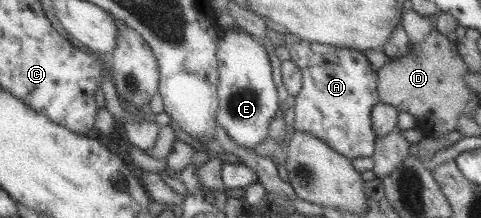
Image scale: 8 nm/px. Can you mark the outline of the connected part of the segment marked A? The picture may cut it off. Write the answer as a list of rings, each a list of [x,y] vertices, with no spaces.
[[[286,32],[283,35],[283,45],[302,73],[302,84],[299,93],[293,99],[293,131],[309,133],[335,152],[348,160],[355,157],[372,157],[375,145],[375,132],[371,128],[371,109],[379,102],[377,93],[377,74],[371,69],[367,58],[359,50],[336,48],[333,46],[305,41],[300,37]]]

